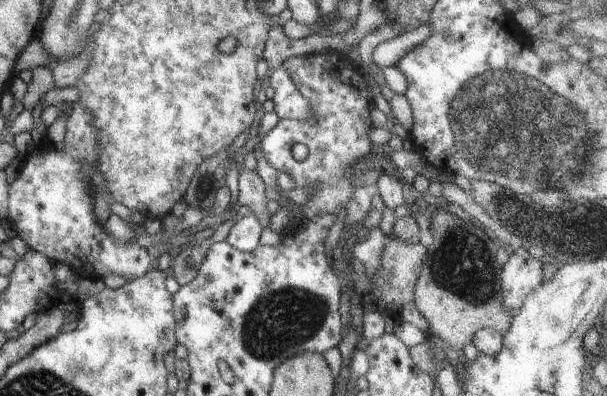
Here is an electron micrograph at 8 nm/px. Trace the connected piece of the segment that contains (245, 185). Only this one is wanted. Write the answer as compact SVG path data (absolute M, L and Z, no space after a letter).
M243 167L238 173L237 200L248 207L259 220L263 228L269 226L270 215L267 214L265 204L268 200L264 196L264 187L261 177L256 171L250 171Z

